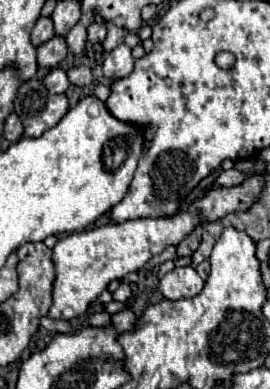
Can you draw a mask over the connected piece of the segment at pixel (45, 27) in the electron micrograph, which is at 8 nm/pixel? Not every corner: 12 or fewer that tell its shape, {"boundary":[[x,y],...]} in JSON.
{"boundary":[[39,18],[31,30],[37,48],[55,36],[51,18]]}

